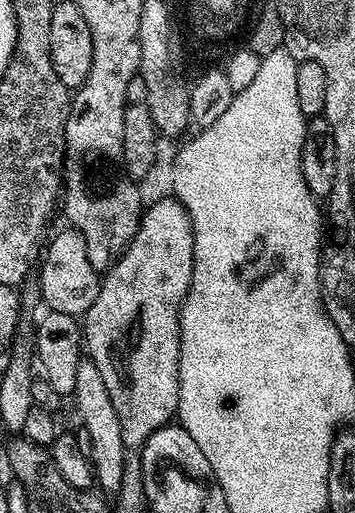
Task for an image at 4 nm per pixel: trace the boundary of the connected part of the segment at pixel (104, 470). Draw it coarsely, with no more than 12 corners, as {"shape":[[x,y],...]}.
{"shape":[[81,360],[76,400],[95,484],[115,495],[126,456],[122,423],[92,360]]}

